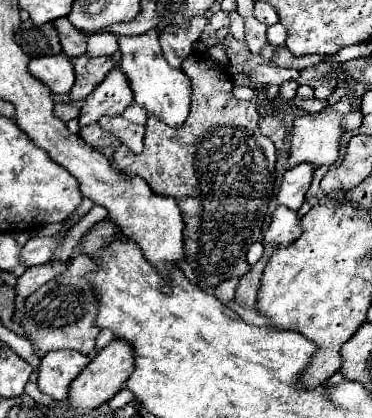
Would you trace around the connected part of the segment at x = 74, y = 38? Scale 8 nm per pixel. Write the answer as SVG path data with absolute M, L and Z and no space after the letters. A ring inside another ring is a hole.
M60 17L54 21L54 27L58 31L58 37L60 37L60 43L62 43L62 51L68 55L68 57L78 57L78 55L84 55L84 43L88 43L88 33L76 29L66 17Z

